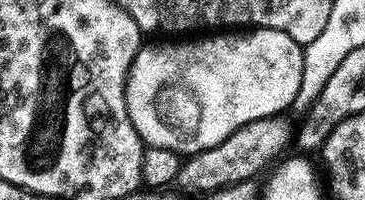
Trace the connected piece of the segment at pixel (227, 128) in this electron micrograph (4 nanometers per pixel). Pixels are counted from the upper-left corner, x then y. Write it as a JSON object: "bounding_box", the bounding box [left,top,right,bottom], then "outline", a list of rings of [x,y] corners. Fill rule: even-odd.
{"bounding_box":[125,27,305,154],"outline":[[[254,27],[252,30],[229,30],[224,34],[209,34],[206,36],[209,36],[206,40],[189,40],[186,44],[146,43],[137,51],[137,57],[133,59],[133,65],[129,71],[129,81],[125,84],[125,97],[127,98],[127,114],[131,118],[135,130],[148,147],[163,146],[167,150],[192,154],[207,150],[211,146],[219,146],[219,142],[223,142],[235,130],[239,130],[256,120],[267,120],[284,113],[281,111],[292,105],[295,94],[299,92],[299,82],[303,80],[303,58],[305,53],[302,45],[296,44],[287,34],[270,28]]]}

